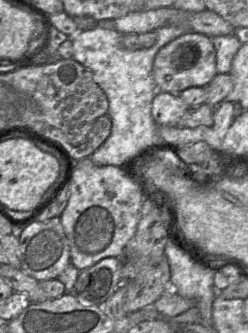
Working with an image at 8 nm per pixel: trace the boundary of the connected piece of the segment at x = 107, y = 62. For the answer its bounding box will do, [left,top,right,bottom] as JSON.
[72,20,189,166]

